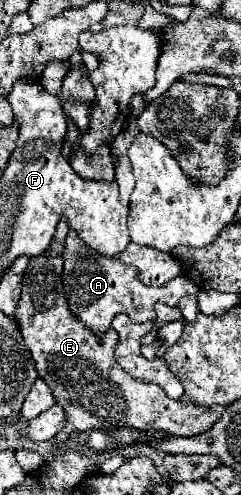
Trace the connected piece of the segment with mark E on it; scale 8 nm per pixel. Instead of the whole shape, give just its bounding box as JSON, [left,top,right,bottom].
[16,216,224,444]

